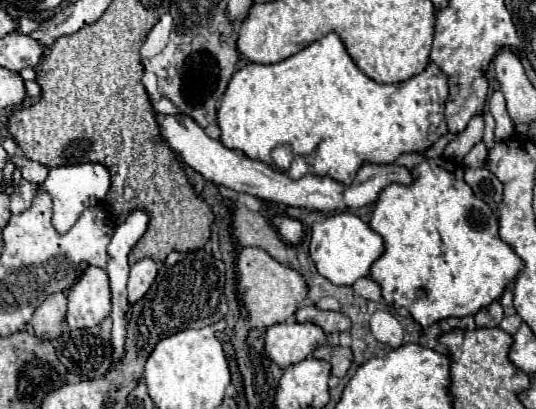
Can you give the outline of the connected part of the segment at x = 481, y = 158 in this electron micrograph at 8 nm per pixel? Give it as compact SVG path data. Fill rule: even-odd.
M476 143L470 153L462 161L466 167L484 167L486 165L486 147L484 143Z

